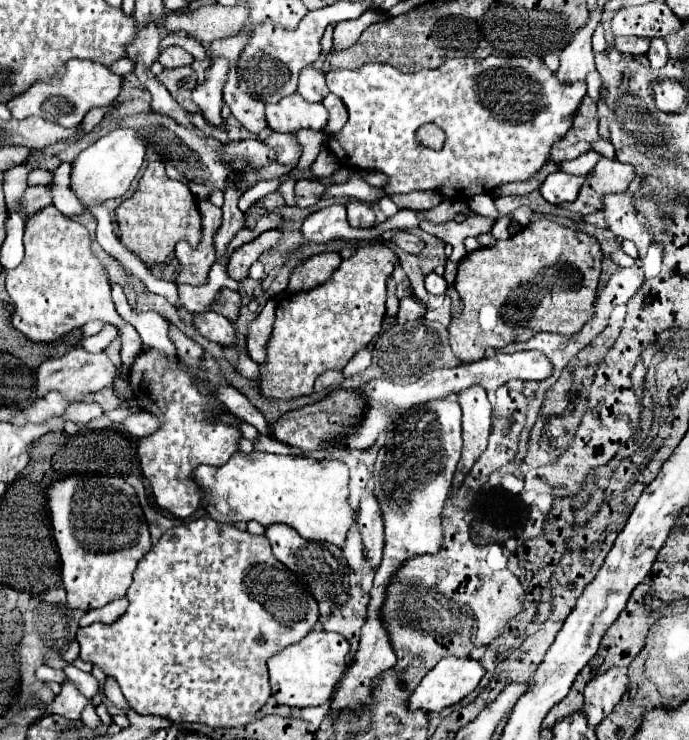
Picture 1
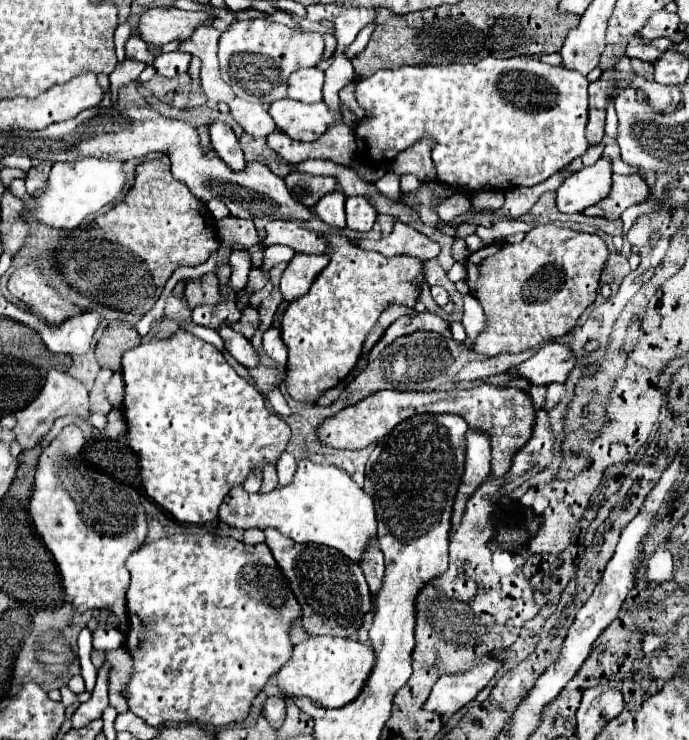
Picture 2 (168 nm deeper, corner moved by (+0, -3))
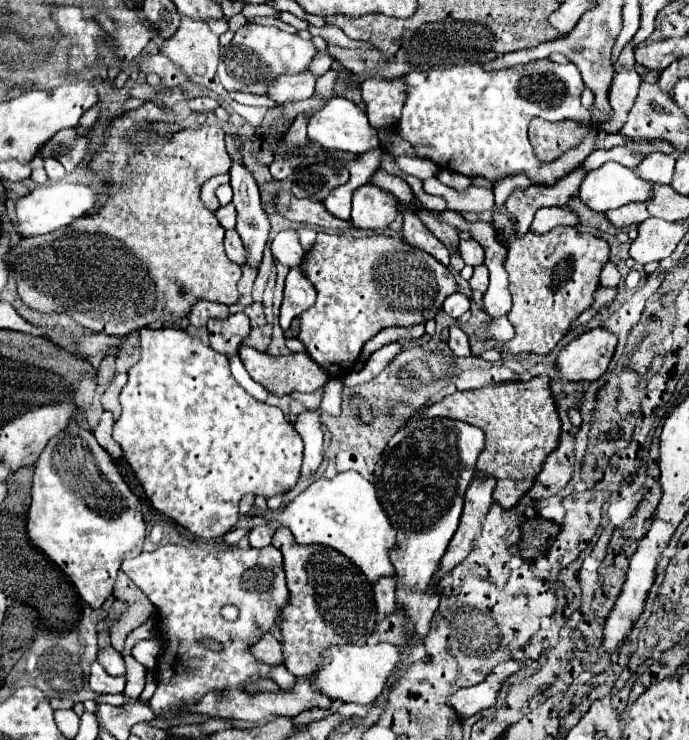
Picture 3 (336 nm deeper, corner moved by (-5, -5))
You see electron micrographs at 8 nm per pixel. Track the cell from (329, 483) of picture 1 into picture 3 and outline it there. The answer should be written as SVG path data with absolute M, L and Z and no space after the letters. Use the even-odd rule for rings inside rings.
M357 471L339 473L335 479L315 479L287 507L279 511L265 509L263 517L289 527L301 545L319 543L337 549L349 557L371 583L379 581L379 577L395 577L395 567L389 559L389 549L395 547L395 527L381 507L373 483Z

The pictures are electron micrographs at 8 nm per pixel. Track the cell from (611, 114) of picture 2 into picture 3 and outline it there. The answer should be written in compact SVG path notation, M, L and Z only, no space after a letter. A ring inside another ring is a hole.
M605 163L587 173L579 189L579 199L593 211L619 209L627 203L649 201L653 197L653 181L635 173L635 169L619 163Z

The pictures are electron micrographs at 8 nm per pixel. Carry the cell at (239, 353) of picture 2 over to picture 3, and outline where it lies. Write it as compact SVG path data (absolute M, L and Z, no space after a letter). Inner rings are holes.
M241 345L239 357L241 357L245 369L249 371L251 379L261 383L269 393L279 395L279 397L289 395L293 391L311 393L311 391L323 387L329 381L327 373L323 373L323 369L319 369L319 365L315 365L315 361L311 361L311 357L307 357L305 353L289 353L289 355L283 355L283 357L273 357L273 355L259 353L259 351L251 349L251 347Z

